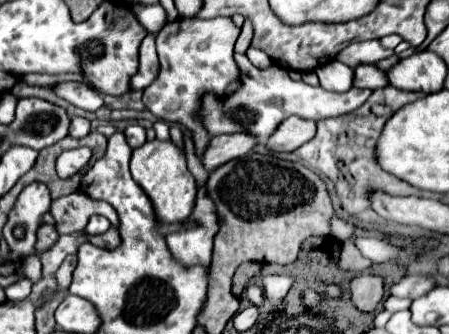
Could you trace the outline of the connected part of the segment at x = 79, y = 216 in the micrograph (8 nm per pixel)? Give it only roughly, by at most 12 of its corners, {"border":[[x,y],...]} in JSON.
{"border":[[81,191],[51,201],[44,223],[83,231],[91,215],[106,215],[118,229],[117,212]]}

